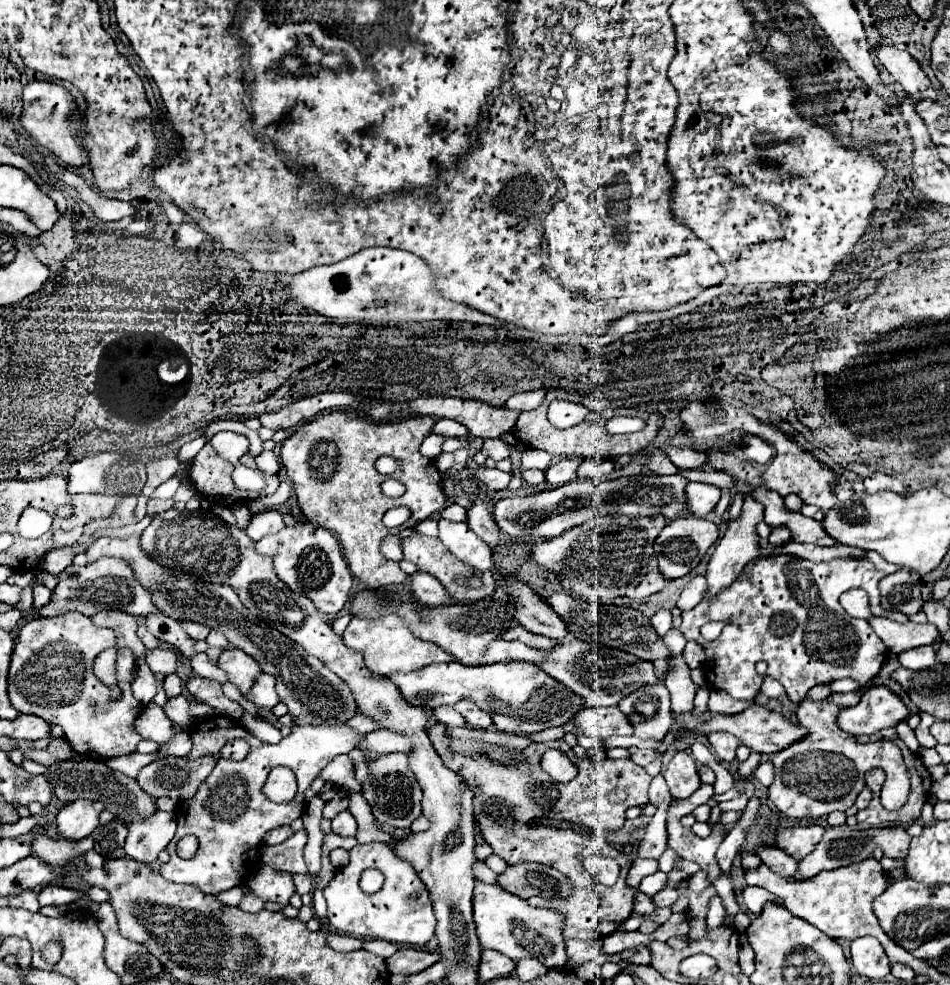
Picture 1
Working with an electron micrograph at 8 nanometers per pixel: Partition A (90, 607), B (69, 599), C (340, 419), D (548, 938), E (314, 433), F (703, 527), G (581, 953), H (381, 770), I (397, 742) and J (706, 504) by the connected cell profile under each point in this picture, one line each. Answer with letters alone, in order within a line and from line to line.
A B
C E
D
F
G
H
I
J

